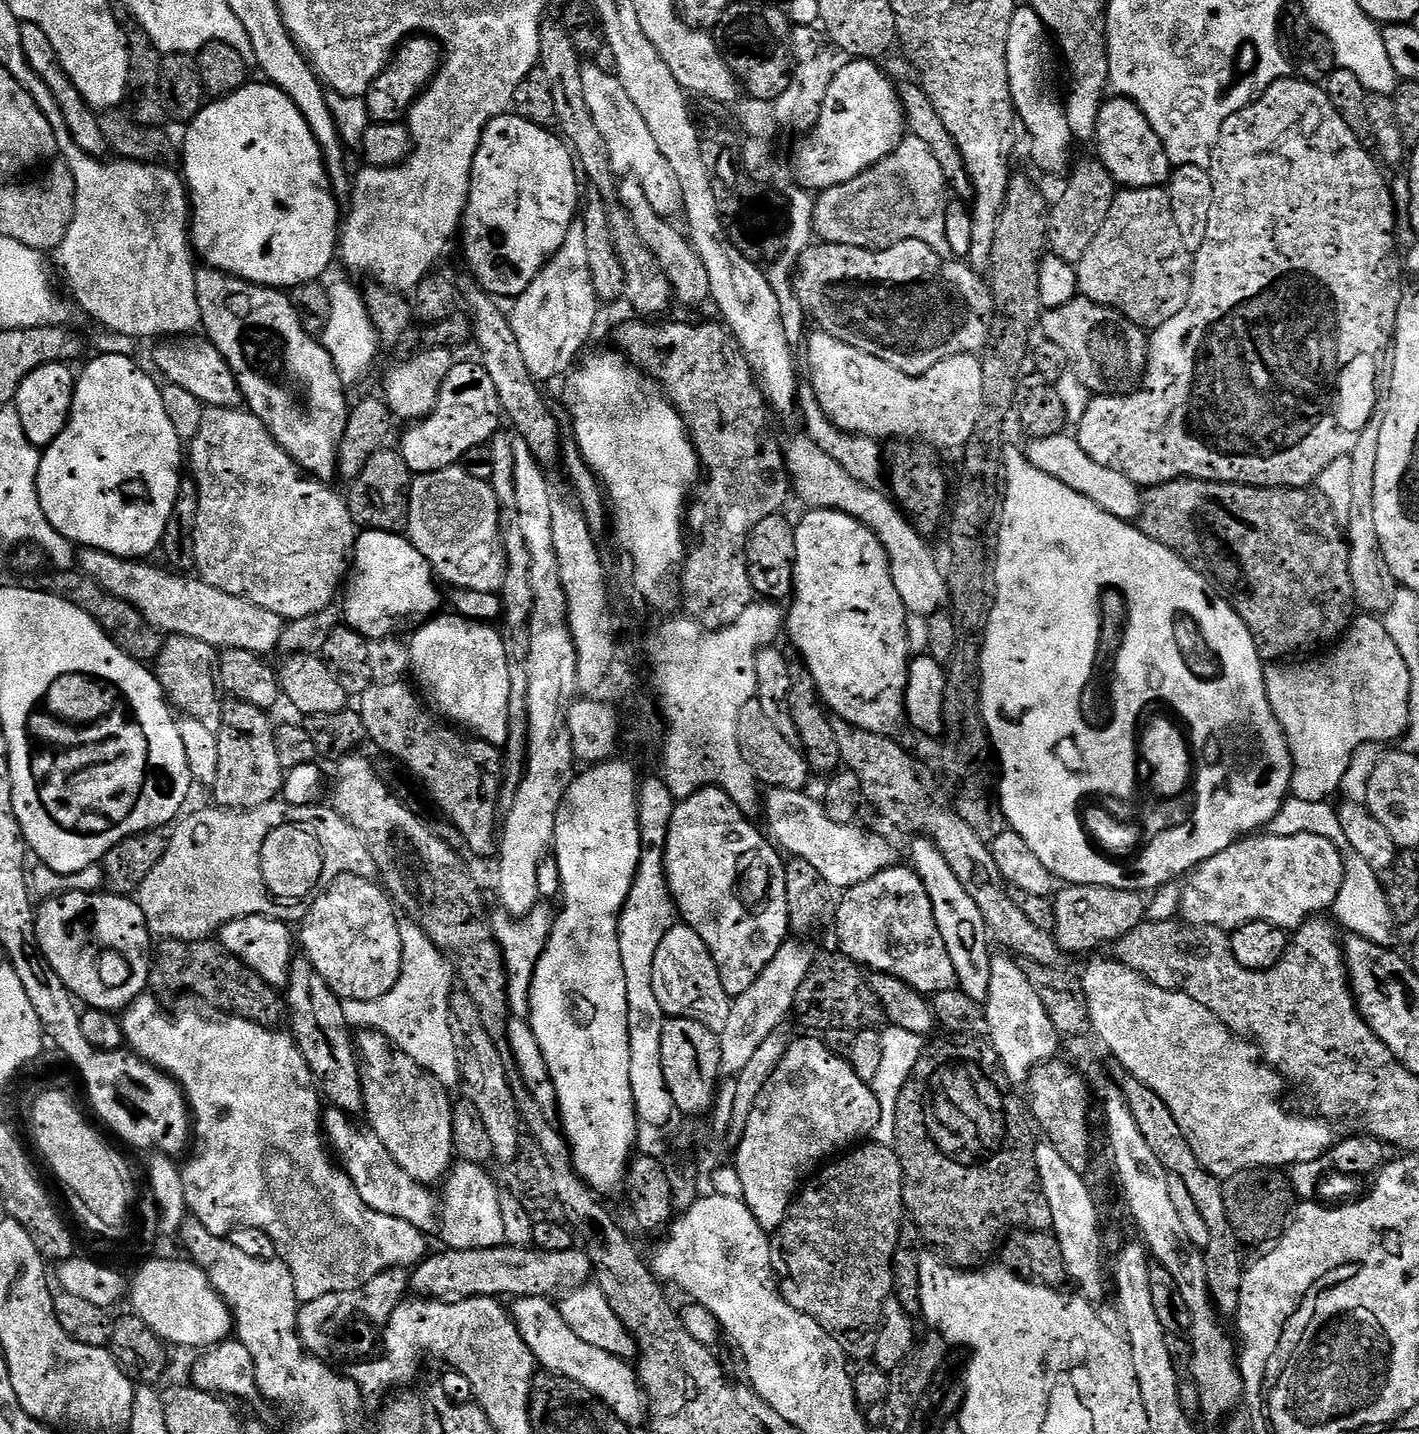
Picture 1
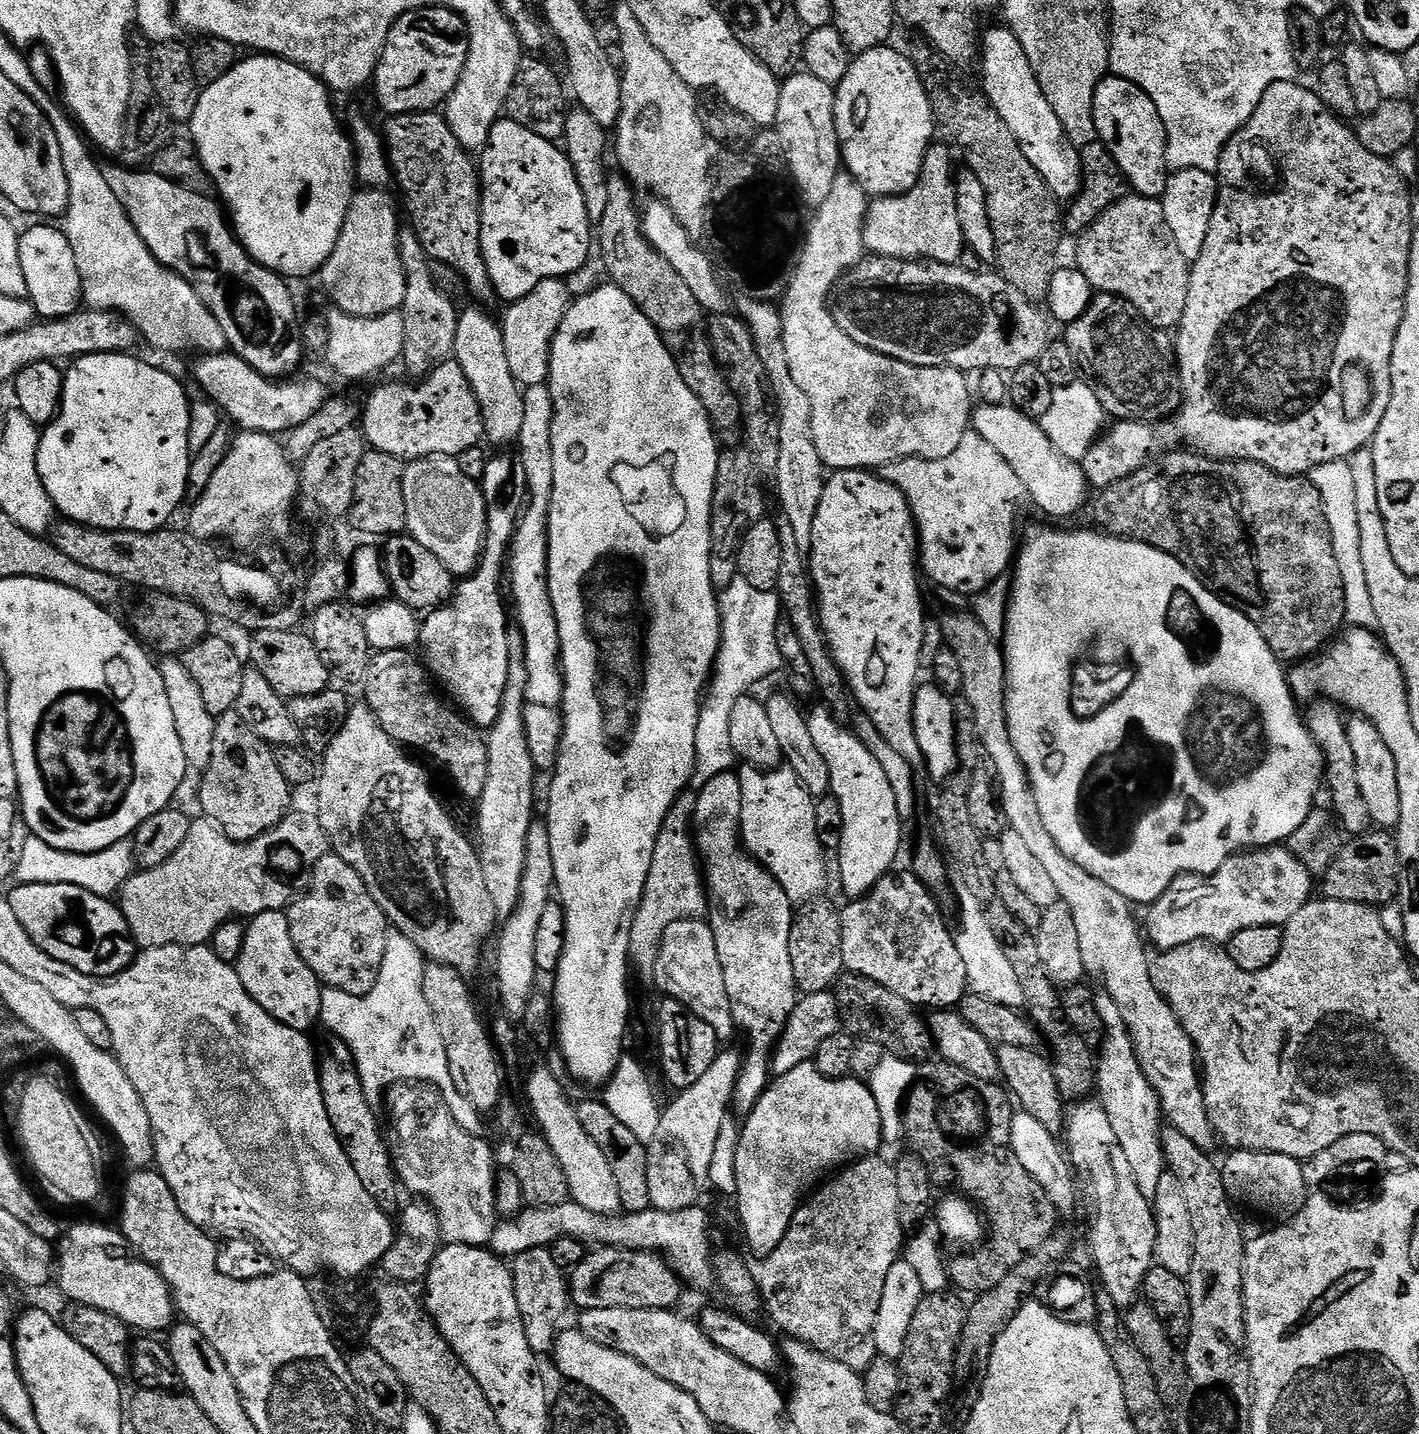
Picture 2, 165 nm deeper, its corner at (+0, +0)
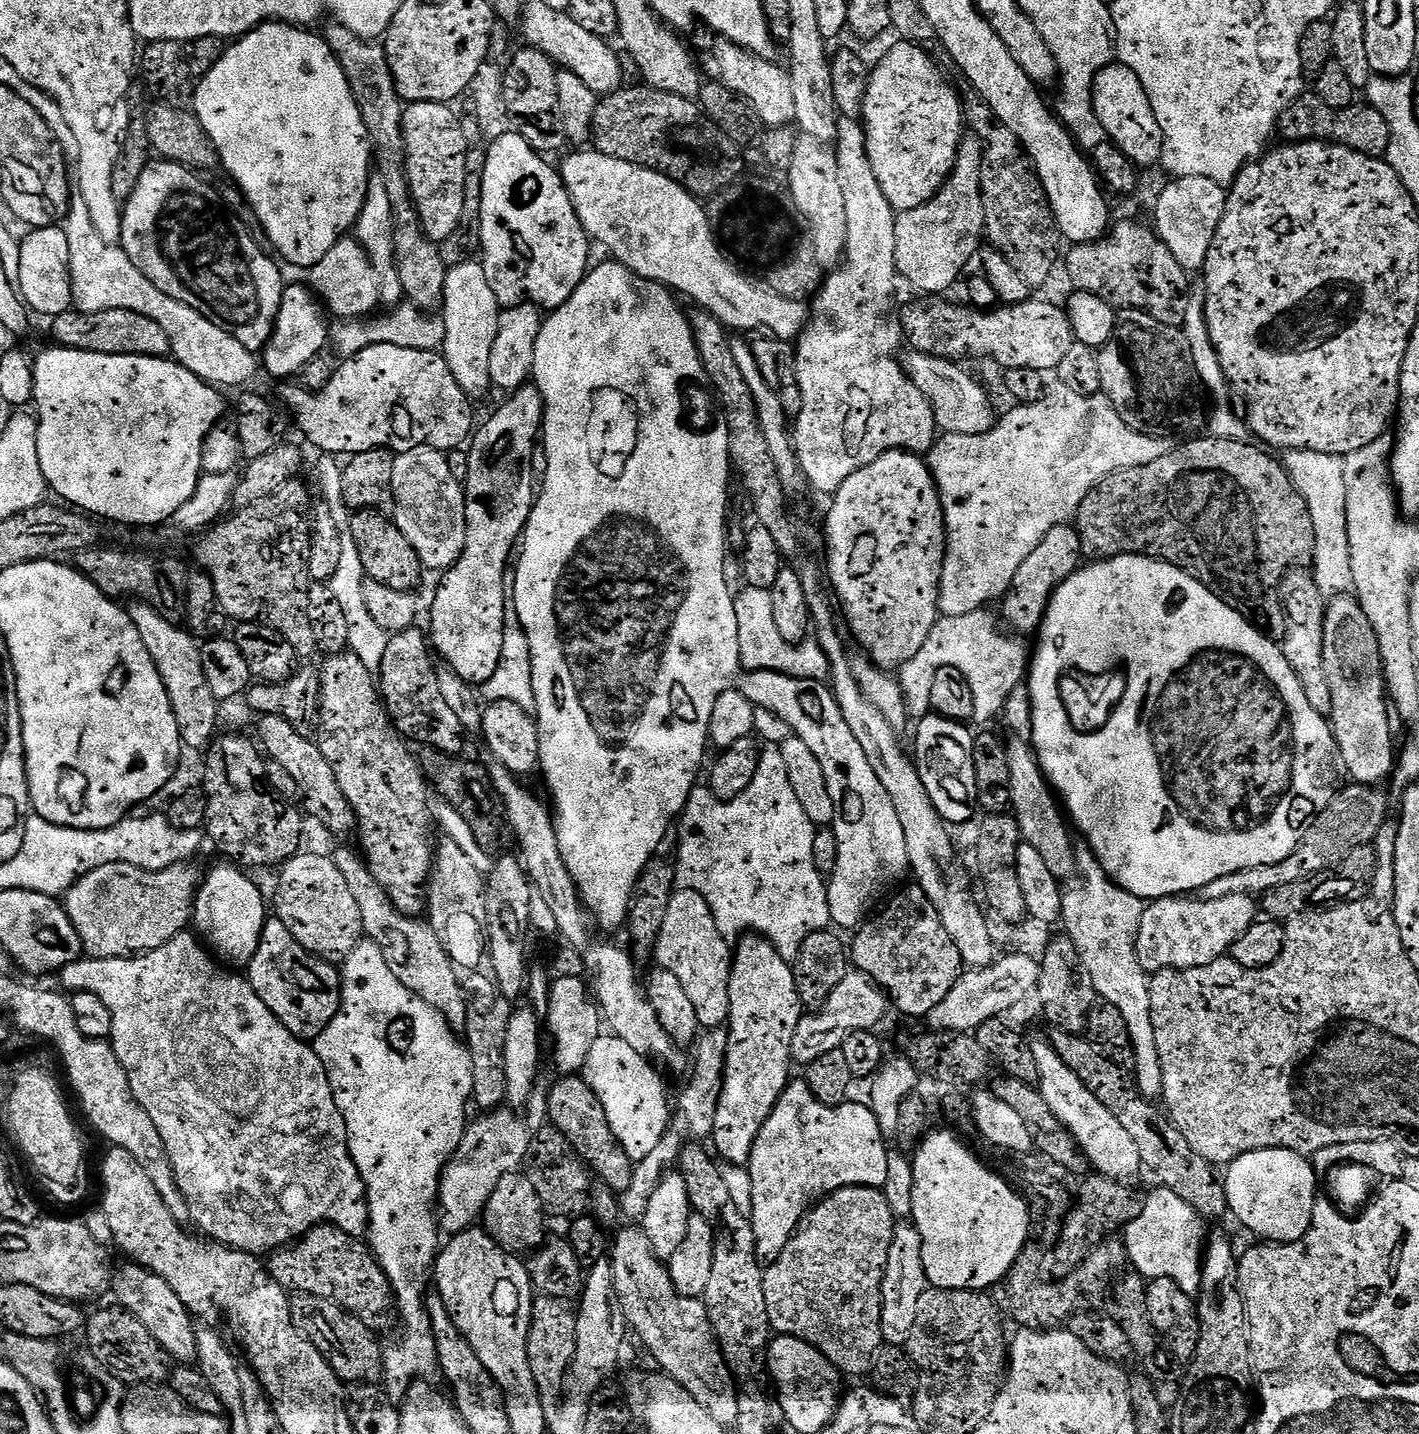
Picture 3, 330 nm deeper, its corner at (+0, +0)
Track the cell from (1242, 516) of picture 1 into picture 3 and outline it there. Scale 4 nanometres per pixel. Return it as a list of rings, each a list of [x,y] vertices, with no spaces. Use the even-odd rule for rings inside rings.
[[[1205,434],[1201,440],[1188,438],[1185,444],[1177,443],[1162,458],[1154,462],[1146,462],[1146,466],[1123,468],[1110,474],[1102,482],[1098,482],[1082,498],[1074,517],[1074,527],[1080,539],[1080,551],[1089,561],[1112,560],[1116,556],[1151,556],[1153,560],[1164,560],[1175,568],[1180,568],[1194,579],[1205,584],[1219,600],[1226,602],[1235,612],[1239,612],[1249,624],[1259,625],[1261,629],[1272,634],[1284,631],[1284,605],[1280,603],[1280,584],[1284,575],[1293,568],[1311,565],[1314,550],[1314,522],[1310,522],[1310,510],[1306,506],[1306,498],[1298,494],[1294,482],[1279,459],[1276,460],[1263,447],[1252,442],[1230,442],[1221,436]]]

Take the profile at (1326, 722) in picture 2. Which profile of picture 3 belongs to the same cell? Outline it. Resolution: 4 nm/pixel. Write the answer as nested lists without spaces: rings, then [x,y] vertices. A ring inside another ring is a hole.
[[[1307,567],[1293,568],[1284,575],[1280,584],[1280,603],[1284,605],[1284,631],[1282,651],[1286,662],[1300,679],[1310,702],[1319,712],[1328,714],[1332,710],[1330,678],[1326,678],[1326,654],[1324,653],[1324,614],[1326,597],[1318,582]]]

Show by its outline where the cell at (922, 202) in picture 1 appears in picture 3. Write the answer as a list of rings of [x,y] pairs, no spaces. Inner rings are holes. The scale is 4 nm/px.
[[[974,134],[965,135],[956,155],[956,165],[942,187],[922,206],[899,213],[894,226],[896,271],[917,288],[920,294],[944,294],[965,275],[964,267],[973,263],[982,247],[984,203],[980,175],[984,143]]]

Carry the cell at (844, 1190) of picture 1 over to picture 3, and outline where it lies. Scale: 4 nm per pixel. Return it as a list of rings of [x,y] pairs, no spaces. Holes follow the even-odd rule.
[[[866,1186],[839,1188],[815,1203],[800,1220],[782,1254],[764,1270],[768,1321],[781,1336],[805,1340],[827,1356],[841,1373],[871,1373],[877,1352],[885,1343],[882,1330],[882,1282],[890,1258],[890,1242],[898,1227],[883,1190]]]

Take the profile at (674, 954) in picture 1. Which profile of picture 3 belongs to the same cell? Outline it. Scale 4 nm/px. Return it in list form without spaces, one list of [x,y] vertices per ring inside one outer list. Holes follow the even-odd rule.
[[[681,887],[673,891],[662,930],[658,934],[654,960],[659,967],[670,970],[686,990],[698,1014],[701,1029],[723,1029],[730,1014],[730,974],[732,973],[733,949],[718,930],[714,914],[706,898],[693,888]]]

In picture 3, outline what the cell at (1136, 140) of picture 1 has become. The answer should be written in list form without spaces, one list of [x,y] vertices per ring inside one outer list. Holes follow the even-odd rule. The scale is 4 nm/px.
[[[1119,62],[1104,67],[1094,78],[1092,108],[1098,114],[1098,122],[1102,122],[1105,137],[1117,144],[1137,169],[1144,170],[1163,161],[1162,126],[1158,126],[1158,118],[1154,118],[1154,106],[1150,106],[1150,98],[1146,98],[1146,90],[1142,90],[1142,82],[1138,82],[1138,74],[1134,74],[1134,70]]]

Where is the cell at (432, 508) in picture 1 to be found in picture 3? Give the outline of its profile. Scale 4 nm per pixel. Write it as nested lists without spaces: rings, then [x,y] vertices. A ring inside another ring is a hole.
[[[412,448],[401,452],[394,462],[394,486],[391,507],[396,508],[394,522],[420,555],[425,569],[451,568],[466,546],[466,498],[464,485],[450,474],[447,455],[434,448]]]

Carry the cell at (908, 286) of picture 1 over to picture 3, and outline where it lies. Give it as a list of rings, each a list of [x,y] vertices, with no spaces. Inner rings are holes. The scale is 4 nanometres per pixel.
[[[916,298],[916,299],[920,299],[920,300],[916,300],[913,302],[913,304],[908,304],[904,308],[904,332],[905,333],[903,332],[903,335],[906,337],[906,340],[907,340],[906,335],[908,335],[908,340],[910,343],[912,343],[911,347],[913,349],[915,349],[915,351],[925,352],[926,354],[930,354],[931,356],[943,356],[945,358],[960,358],[960,357],[956,357],[956,356],[989,356],[990,359],[997,360],[997,362],[1000,363],[999,367],[1001,369],[1029,368],[1030,370],[1038,370],[1041,374],[1048,374],[1048,372],[1051,373],[1053,370],[1055,370],[1059,366],[1059,364],[1062,362],[1062,358],[1066,358],[1066,354],[1069,353],[1069,351],[1070,351],[1070,346],[1072,345],[1072,343],[1074,343],[1074,337],[1072,335],[1072,317],[1068,315],[1067,311],[1065,311],[1065,309],[1063,307],[1061,307],[1061,305],[1059,308],[1058,305],[1047,304],[1047,302],[1044,300],[1036,300],[1036,298],[1029,298],[1026,302],[1022,302],[1021,304],[1010,304],[1007,306],[996,306],[996,307],[992,308],[991,310],[981,310],[981,309],[973,307],[973,306],[965,306],[966,308],[963,308],[963,306],[960,304],[951,304],[950,301],[944,300],[944,299],[948,299],[948,298],[932,298],[932,299]]]

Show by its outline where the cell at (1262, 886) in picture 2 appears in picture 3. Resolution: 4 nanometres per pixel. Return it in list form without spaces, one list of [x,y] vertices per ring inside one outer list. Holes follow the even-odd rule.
[[[1226,894],[1226,898],[1210,898],[1209,900],[1201,900],[1199,898],[1177,898],[1175,896],[1165,896],[1163,900],[1151,901],[1145,907],[1142,914],[1142,926],[1138,926],[1138,942],[1136,949],[1138,950],[1138,962],[1142,962],[1145,972],[1155,974],[1166,970],[1167,968],[1193,968],[1194,966],[1206,966],[1210,962],[1221,959],[1231,949],[1234,942],[1238,942],[1238,938],[1242,938],[1242,934],[1246,934],[1246,930],[1250,930],[1250,926],[1255,924],[1258,919],[1258,904],[1253,897],[1246,894]]]

